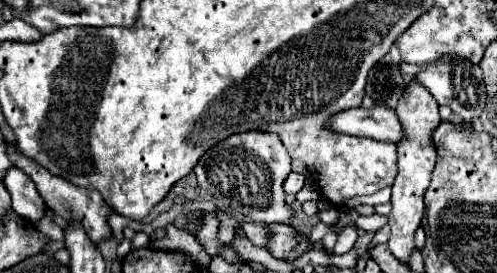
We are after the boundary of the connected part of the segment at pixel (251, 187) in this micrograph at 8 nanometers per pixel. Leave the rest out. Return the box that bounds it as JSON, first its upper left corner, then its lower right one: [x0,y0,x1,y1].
[193,131,295,225]

